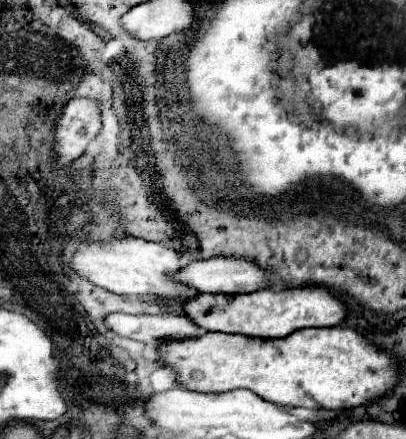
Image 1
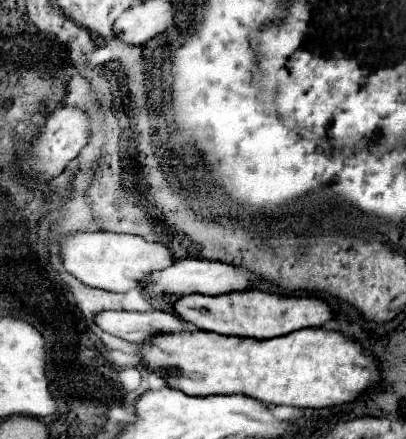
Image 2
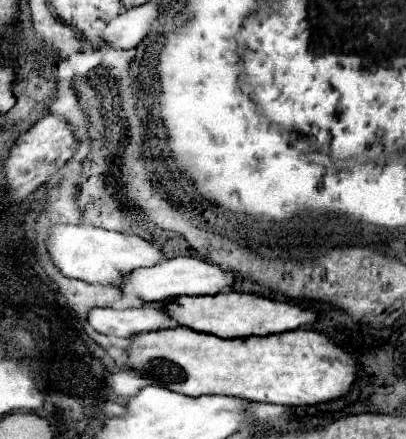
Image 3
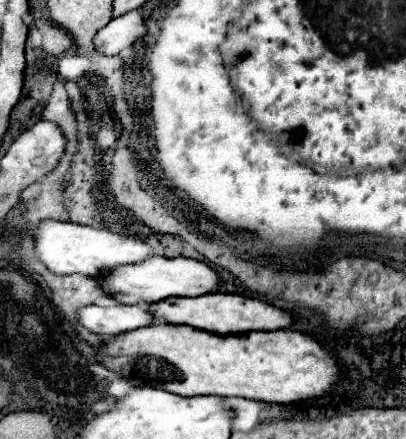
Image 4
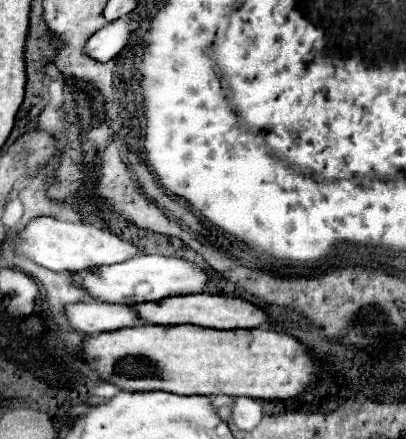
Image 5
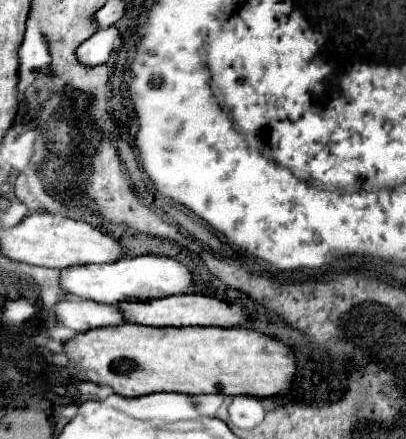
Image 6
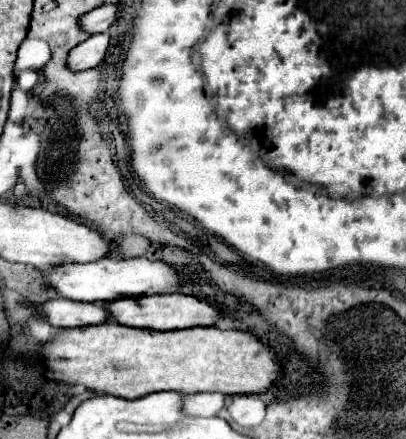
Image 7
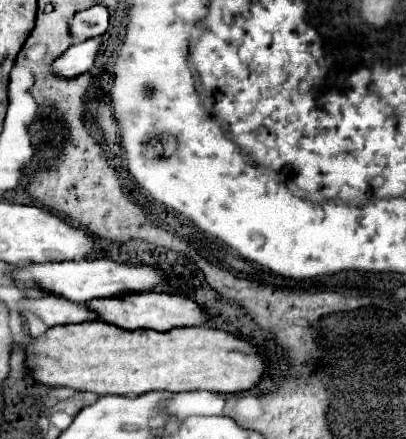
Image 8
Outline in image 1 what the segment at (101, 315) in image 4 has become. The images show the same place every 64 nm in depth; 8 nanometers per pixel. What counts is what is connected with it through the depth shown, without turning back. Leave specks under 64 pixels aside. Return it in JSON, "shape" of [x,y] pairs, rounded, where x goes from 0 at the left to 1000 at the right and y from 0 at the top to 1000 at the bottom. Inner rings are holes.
{"shape":[[[266,715],[256,738],[291,765],[310,765],[369,788],[394,788],[404,774],[453,774],[498,761],[498,752],[468,724],[424,715]]]}

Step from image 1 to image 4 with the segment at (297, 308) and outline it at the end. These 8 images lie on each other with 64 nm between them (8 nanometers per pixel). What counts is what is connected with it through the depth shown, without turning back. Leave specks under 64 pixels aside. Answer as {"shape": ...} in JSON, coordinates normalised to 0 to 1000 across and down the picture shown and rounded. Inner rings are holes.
{"shape":[[[498,670],[478,679],[414,679],[384,692],[369,692],[365,706],[384,729],[404,729],[414,738],[463,738],[488,752],[507,752],[522,761],[606,761],[621,752],[695,752],[719,738],[719,720],[700,706],[685,706],[655,688],[586,674],[586,670]]]}

